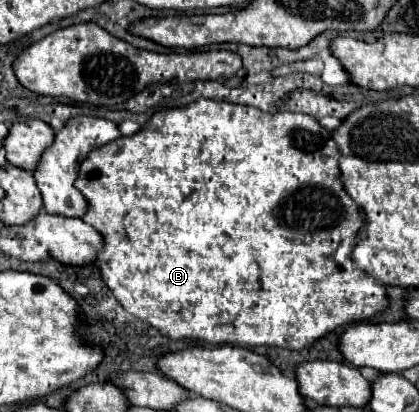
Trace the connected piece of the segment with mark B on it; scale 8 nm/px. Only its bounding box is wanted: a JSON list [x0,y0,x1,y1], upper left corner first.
[75,99,387,349]

